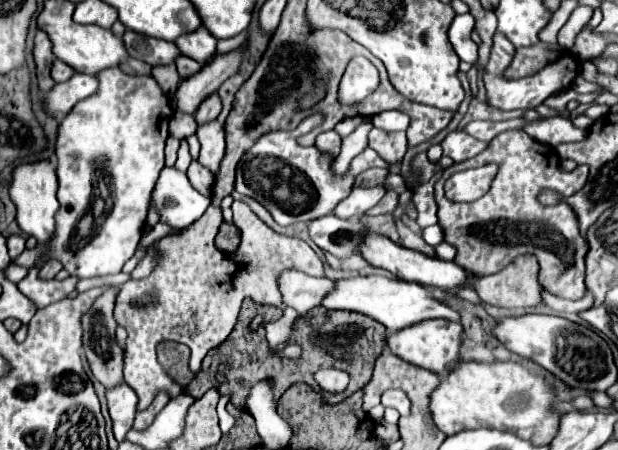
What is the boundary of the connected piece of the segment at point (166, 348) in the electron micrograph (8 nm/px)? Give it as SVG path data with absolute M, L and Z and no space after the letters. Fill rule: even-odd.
M162 342L158 346L158 362L182 388L188 386L195 377L195 374L189 369L189 356L190 350L184 344Z

